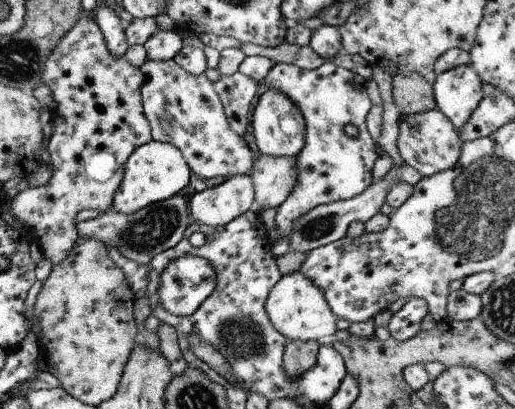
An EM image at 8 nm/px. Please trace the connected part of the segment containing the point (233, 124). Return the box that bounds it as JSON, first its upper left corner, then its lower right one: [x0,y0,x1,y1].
[213,71,258,137]

